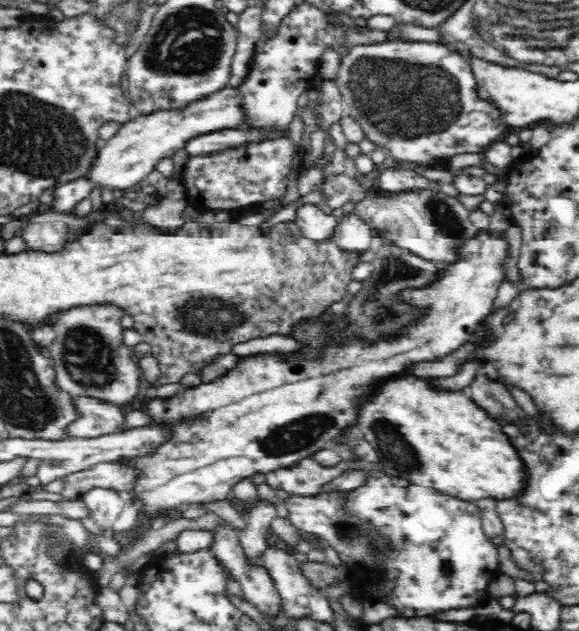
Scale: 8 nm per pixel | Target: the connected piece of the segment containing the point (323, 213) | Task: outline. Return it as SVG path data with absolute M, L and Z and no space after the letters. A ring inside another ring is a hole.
M301 199L296 211L295 224L301 229L300 234L322 241L332 238L332 231L336 227L337 219L332 216L327 207L323 205L310 205L308 200Z

